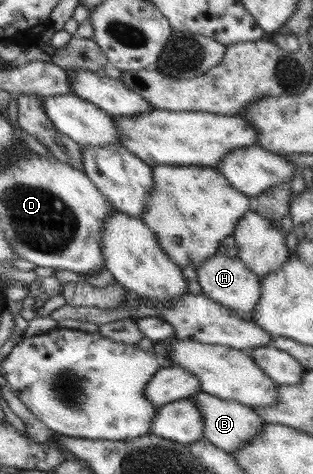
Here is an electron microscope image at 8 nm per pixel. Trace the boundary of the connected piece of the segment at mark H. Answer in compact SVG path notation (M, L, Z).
M215 253L196 267L197 283L209 299L227 306L235 315L252 321L252 311L260 298L260 277L239 258Z

